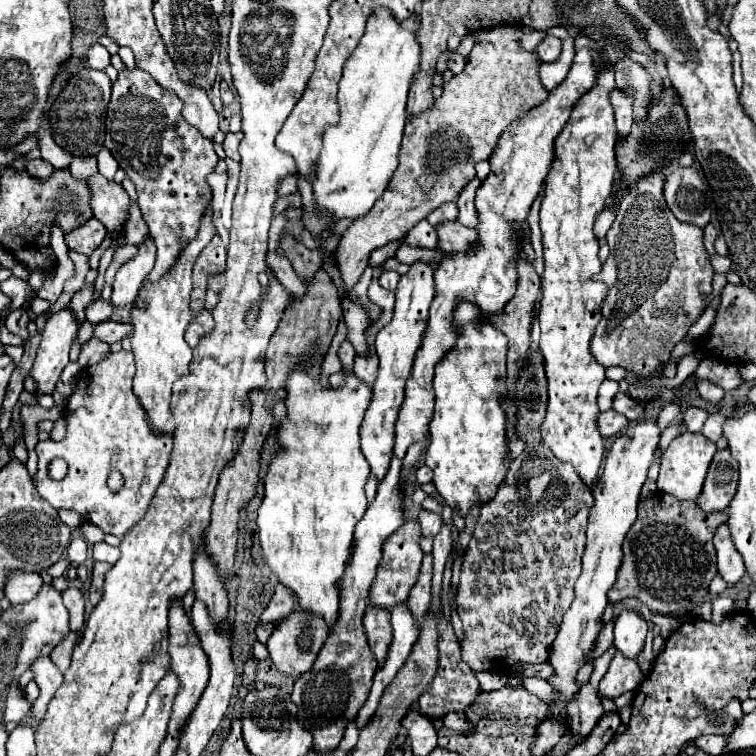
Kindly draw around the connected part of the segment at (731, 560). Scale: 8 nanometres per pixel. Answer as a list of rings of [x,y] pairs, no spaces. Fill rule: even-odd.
[[[726,521],[716,529],[714,547],[718,551],[720,575],[724,577],[726,583],[738,583],[740,577],[746,573],[746,567],[742,565],[742,555],[738,553],[738,549],[734,549],[734,543],[730,541],[730,529]]]

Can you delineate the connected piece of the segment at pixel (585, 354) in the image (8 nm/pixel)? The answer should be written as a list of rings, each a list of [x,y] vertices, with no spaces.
[[[602,65],[598,69],[596,85],[582,95],[572,107],[570,119],[554,141],[554,161],[550,173],[544,183],[544,197],[540,205],[540,229],[542,229],[542,245],[544,245],[544,273],[542,273],[542,297],[538,307],[538,323],[542,329],[540,335],[540,353],[544,357],[544,371],[548,379],[548,407],[546,417],[540,425],[542,443],[550,447],[550,451],[566,463],[572,463],[578,471],[580,479],[586,485],[594,485],[598,481],[598,469],[604,457],[604,441],[596,427],[596,417],[600,413],[596,397],[598,387],[604,379],[604,367],[594,361],[590,353],[590,339],[600,321],[600,303],[604,299],[606,287],[594,281],[594,275],[602,271],[602,263],[598,259],[598,237],[594,233],[596,215],[606,207],[606,201],[612,193],[618,163],[616,163],[616,125],[614,125],[614,109],[610,103],[610,93],[616,89],[614,71],[610,65]]]

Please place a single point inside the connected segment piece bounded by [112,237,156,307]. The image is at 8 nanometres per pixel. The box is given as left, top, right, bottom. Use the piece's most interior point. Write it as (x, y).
(131, 274)

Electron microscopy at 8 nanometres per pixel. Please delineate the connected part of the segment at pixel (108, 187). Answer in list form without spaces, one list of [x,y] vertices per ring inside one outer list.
[[[100,173],[92,175],[88,179],[90,189],[90,207],[94,217],[104,223],[110,237],[118,237],[122,225],[126,223],[126,211],[128,211],[128,193],[124,187],[112,179],[102,177]]]

